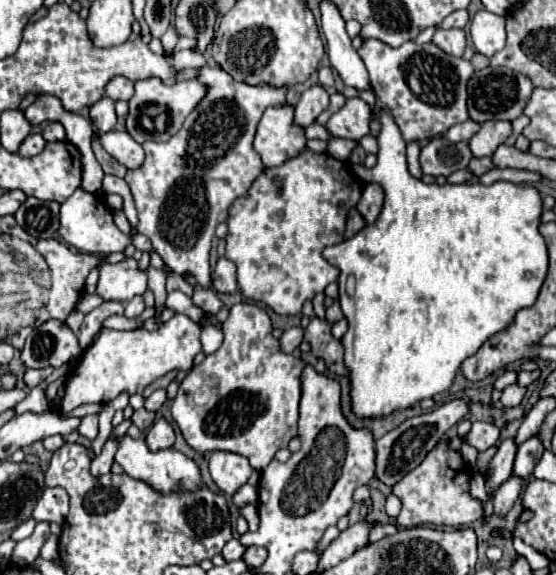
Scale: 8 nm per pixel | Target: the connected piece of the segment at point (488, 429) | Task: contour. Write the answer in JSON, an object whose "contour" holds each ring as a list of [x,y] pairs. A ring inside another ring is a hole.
{"contour":[[[475,422],[469,436],[467,436],[467,444],[475,446],[477,450],[487,450],[497,444],[499,434],[501,434],[499,426],[487,424],[487,422]]]}

